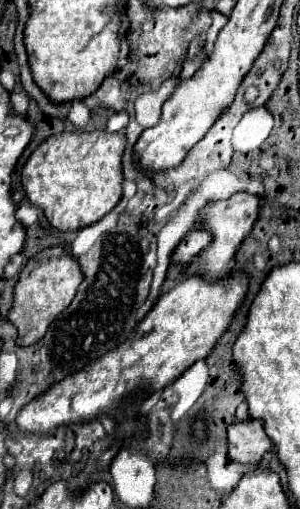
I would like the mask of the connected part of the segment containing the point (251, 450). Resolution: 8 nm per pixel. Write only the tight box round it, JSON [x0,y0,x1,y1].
[229,419,273,465]

